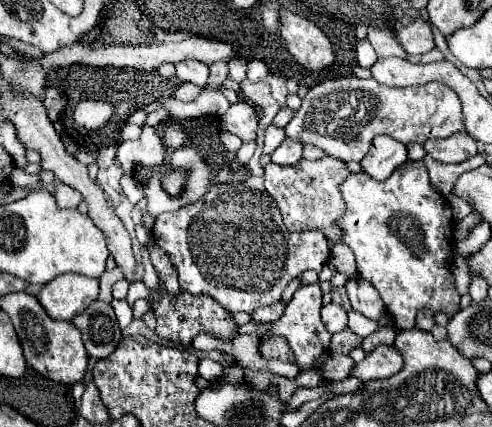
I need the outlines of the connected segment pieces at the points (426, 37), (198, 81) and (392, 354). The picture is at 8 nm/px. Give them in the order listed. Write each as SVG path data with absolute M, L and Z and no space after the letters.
M416 19L412 25L400 27L396 31L396 39L410 55L422 55L434 49L432 29L424 19Z
M186 59L186 61L176 63L176 77L180 81L194 83L200 89L206 89L208 87L208 75L210 75L210 69L208 69L206 63L192 61L192 59Z
M380 345L370 355L366 355L366 359L362 363L358 363L354 367L352 375L362 381L386 379L386 377L392 377L394 373L398 373L402 369L402 365L404 365L404 359L400 357L398 349Z

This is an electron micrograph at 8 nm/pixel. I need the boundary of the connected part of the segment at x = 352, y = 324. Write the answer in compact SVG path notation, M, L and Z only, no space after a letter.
M348 311L348 327L350 327L350 331L354 331L356 335L360 335L364 339L378 329L378 323L366 319L364 315L360 315L356 311Z

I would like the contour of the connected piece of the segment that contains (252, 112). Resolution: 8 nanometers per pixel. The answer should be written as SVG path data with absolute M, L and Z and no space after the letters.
M246 101L232 103L228 107L228 111L222 115L222 119L224 119L224 129L238 135L242 141L256 139L258 113L250 103L246 103Z

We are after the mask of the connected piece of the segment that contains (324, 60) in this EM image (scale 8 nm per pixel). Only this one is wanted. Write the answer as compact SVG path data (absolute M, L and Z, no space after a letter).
M280 9L280 35L300 67L322 71L334 63L334 51L324 31L288 9Z

